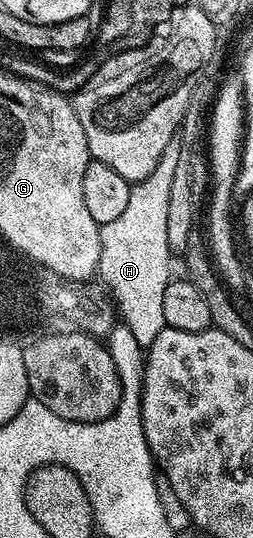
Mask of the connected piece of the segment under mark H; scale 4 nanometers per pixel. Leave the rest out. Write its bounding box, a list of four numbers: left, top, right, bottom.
[97,135,180,349]

